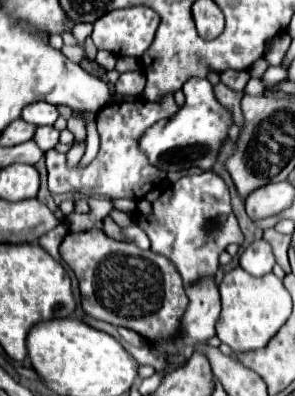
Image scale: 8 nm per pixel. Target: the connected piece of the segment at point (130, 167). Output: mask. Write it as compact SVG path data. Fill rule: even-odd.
M166 95L162 103L150 103L150 101L114 101L98 111L96 123L100 133L100 151L96 159L86 167L68 167L66 155L58 153L56 149L50 149L44 153L46 157L46 169L48 169L48 189L52 195L58 193L82 193L86 197L100 195L100 197L124 197L132 201L140 201L150 189L158 187L162 179L166 179L166 171L150 165L142 149L138 147L138 139L144 135L148 127L152 127L160 119L170 119L176 115L178 105L172 95Z

